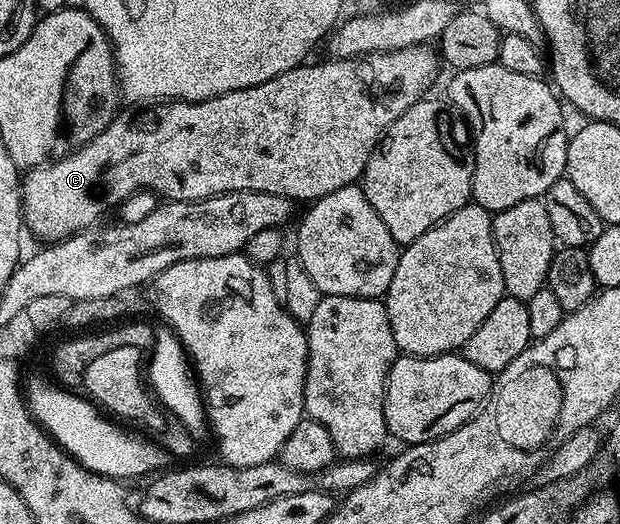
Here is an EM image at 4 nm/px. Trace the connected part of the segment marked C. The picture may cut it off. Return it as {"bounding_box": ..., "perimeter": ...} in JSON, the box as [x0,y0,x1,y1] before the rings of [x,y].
{"bounding_box":[21,48,440,242],"perimeter":[[[431,48],[373,52],[350,60],[325,58],[319,64],[307,63],[263,84],[216,98],[150,102],[135,107],[135,112],[119,111],[112,123],[88,143],[51,159],[49,164],[29,169],[21,177],[25,227],[29,235],[31,232],[39,236],[42,242],[66,240],[97,225],[109,204],[118,204],[146,187],[170,202],[207,200],[225,192],[263,192],[287,196],[292,202],[313,202],[324,194],[332,194],[332,190],[358,184],[368,158],[392,122],[423,99],[433,86],[440,56]]]}

